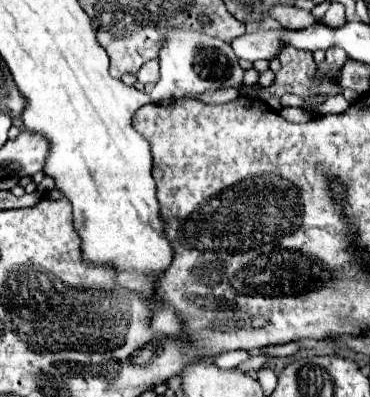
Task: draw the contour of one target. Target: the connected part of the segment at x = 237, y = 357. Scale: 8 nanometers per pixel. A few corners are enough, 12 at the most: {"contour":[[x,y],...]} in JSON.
{"contour":[[230,351],[220,357],[216,357],[216,367],[222,369],[240,365],[250,355],[246,351]]}

